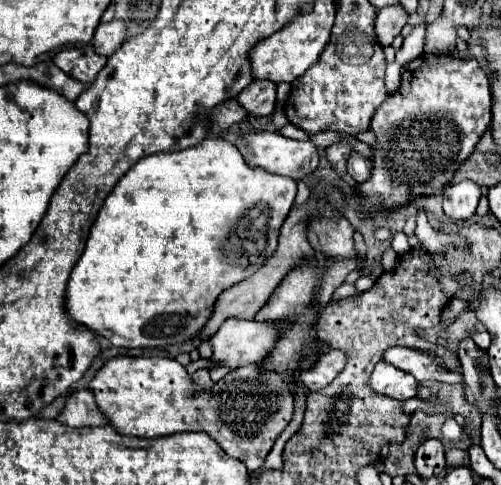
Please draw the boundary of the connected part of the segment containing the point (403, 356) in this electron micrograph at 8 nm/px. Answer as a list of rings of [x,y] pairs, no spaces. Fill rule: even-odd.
[[[393,346],[393,348],[385,350],[383,360],[413,374],[419,382],[441,380],[447,384],[463,383],[462,374],[451,374],[449,370],[445,370],[441,366],[439,358],[433,358],[427,352],[419,352],[419,350],[411,350],[411,348],[403,348],[403,346]]]

